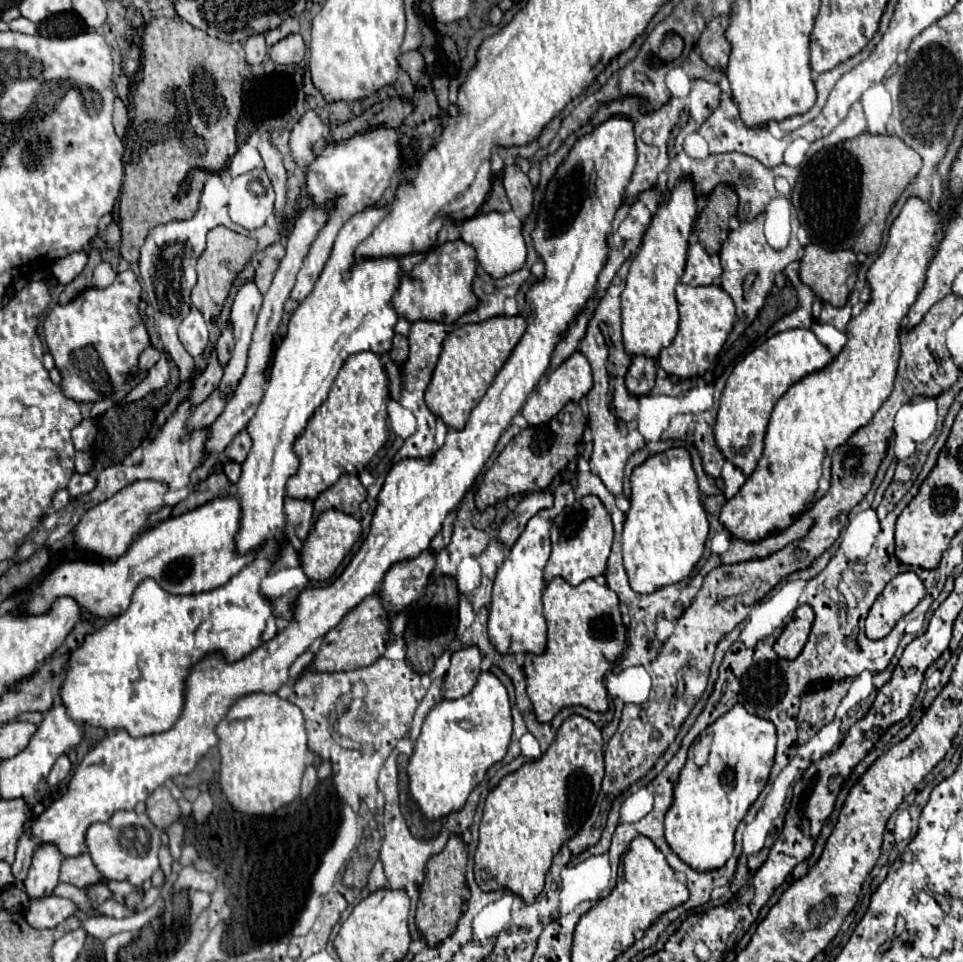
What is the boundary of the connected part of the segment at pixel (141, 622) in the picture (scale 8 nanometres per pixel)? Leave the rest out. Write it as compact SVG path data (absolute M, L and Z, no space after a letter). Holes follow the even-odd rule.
M364 209L348 219L338 231L332 255L318 277L314 291L298 305L288 323L288 333L282 339L280 347L274 353L268 387L258 405L254 419L248 423L248 433L252 437L252 449L242 463L242 475L236 483L236 497L240 501L240 527L236 533L236 549L238 553L254 553L254 559L234 575L226 585L216 587L212 591L196 593L196 595L170 595L156 581L142 581L130 601L130 607L120 615L110 619L102 629L92 635L86 635L84 643L72 651L68 663L68 675L60 689L62 703L68 709L68 717L78 723L88 723L102 729L124 729L130 737L144 737L154 733L170 731L182 715L184 699L186 699L186 681L196 663L212 653L220 653L228 663L240 661L244 655L252 653L266 641L274 639L278 633L276 617L272 613L270 599L262 593L260 581L268 575L272 565L280 559L280 553L286 543L286 519L282 511L286 481L296 475L300 467L300 459L294 453L294 443L306 431L310 417L314 411L326 401L338 371L344 361L352 353L372 351L376 355L384 355L392 347L392 333L398 321L398 313L392 307L392 295L400 285L398 265L400 259L354 259L356 247L374 231L374 227L382 221L386 209ZM352 269L350 279L344 281L342 273Z

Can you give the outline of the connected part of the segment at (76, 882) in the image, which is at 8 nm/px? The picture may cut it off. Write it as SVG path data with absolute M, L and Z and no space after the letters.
M88 853L74 857L74 859L64 859L62 869L60 869L60 881L70 883L74 887L86 889L90 885L96 885L102 881L102 873L96 869L92 857Z

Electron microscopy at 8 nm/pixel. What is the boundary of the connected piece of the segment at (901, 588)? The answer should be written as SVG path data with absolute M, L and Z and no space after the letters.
M908 571L896 575L870 607L870 613L866 617L866 637L886 637L892 627L924 599L924 595L924 585L916 573Z

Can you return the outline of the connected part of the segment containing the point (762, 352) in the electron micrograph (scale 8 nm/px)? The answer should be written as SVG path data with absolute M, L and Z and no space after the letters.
M790 329L788 333L778 333L772 339L764 341L732 369L720 397L714 435L724 457L738 469L742 469L746 477L754 473L756 463L762 455L766 425L776 401L794 383L824 369L830 361L832 355L810 329Z

